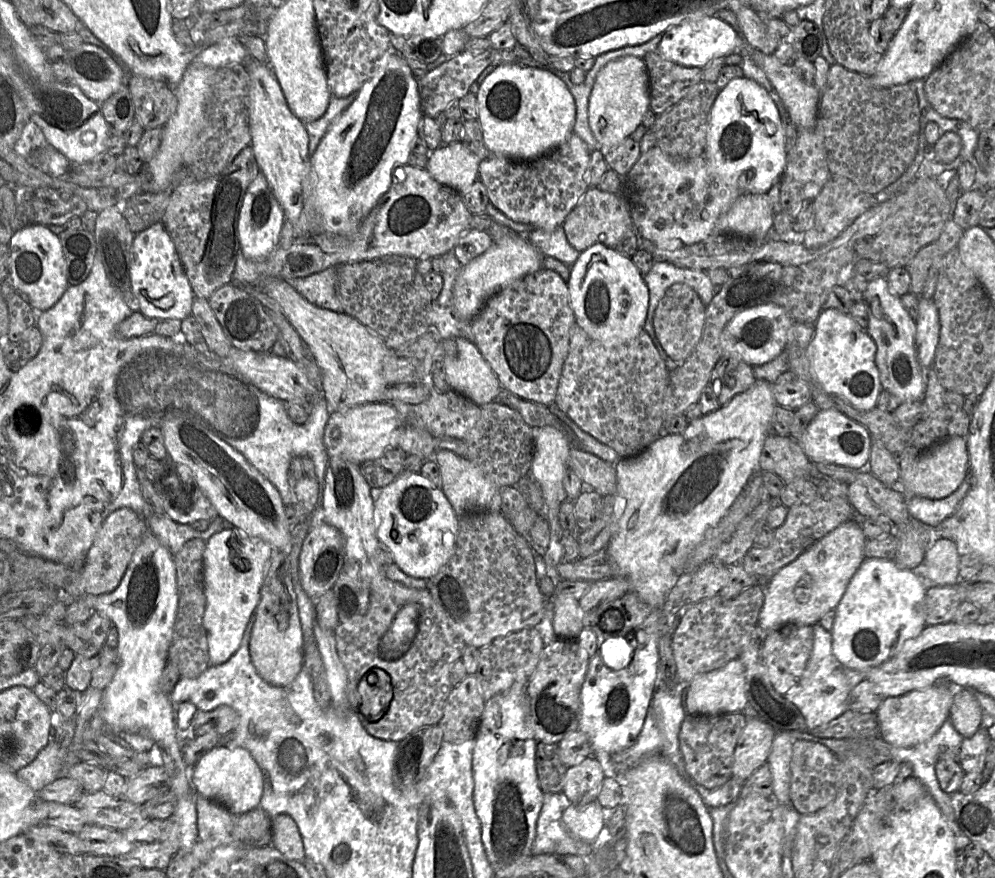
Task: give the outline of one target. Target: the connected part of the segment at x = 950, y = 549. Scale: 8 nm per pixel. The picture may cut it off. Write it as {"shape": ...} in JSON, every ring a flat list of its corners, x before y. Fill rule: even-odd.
{"shape":[[938,538,926,551,922,562,925,567,925,589,956,584,959,581,959,559,956,543,951,539]]}

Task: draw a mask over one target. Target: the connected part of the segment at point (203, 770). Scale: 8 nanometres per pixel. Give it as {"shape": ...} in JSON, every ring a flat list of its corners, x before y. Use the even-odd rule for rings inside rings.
{"shape":[[214,747,194,766,191,782,198,795,219,803,234,814,244,814,260,806,263,774,246,749]]}

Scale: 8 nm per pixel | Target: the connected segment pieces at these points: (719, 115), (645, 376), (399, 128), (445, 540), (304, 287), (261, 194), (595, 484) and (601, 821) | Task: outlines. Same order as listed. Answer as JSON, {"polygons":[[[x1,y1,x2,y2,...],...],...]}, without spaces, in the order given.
{"polygons":[[[745,77,731,80,720,90,710,115,705,155,728,186,736,187,743,193,768,193,773,184,781,179,787,161,784,123,772,93]],[[575,323,554,406,583,431,611,447,620,459,630,458,664,435,663,405,669,373,645,331,625,344,606,347]],[[389,50,379,61,376,72,362,85,351,105,333,122,311,156,311,195,295,224,296,237,314,237,321,232,354,235,362,221,388,192,394,169,408,163,421,118,419,80,404,57]],[[403,472,393,482,380,488,374,501,377,518,377,537,392,555,392,561,404,573,429,580,449,562,457,547,459,518,441,487,434,485,420,472]],[[327,268,306,277,289,279,294,289,311,304,337,313,343,313,336,292,337,273,335,268]],[[259,172,246,191,238,221,240,250,244,257,248,260,265,260,270,256,279,245,285,220,283,208,274,196,266,177]],[[572,447,568,467,582,481,583,491,597,492,603,498,615,495,617,491,615,464,603,461,577,447]],[[597,800,586,804,571,803,564,810,562,820,569,832,577,839,594,843,606,825,602,809]]]}

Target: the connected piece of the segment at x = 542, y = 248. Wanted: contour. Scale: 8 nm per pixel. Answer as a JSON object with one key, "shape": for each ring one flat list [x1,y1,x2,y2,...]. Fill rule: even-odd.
{"shape":[[562,225,552,231,530,228,529,232,520,236,531,242,544,257,554,257,570,267,574,265,580,254,569,243]]}

